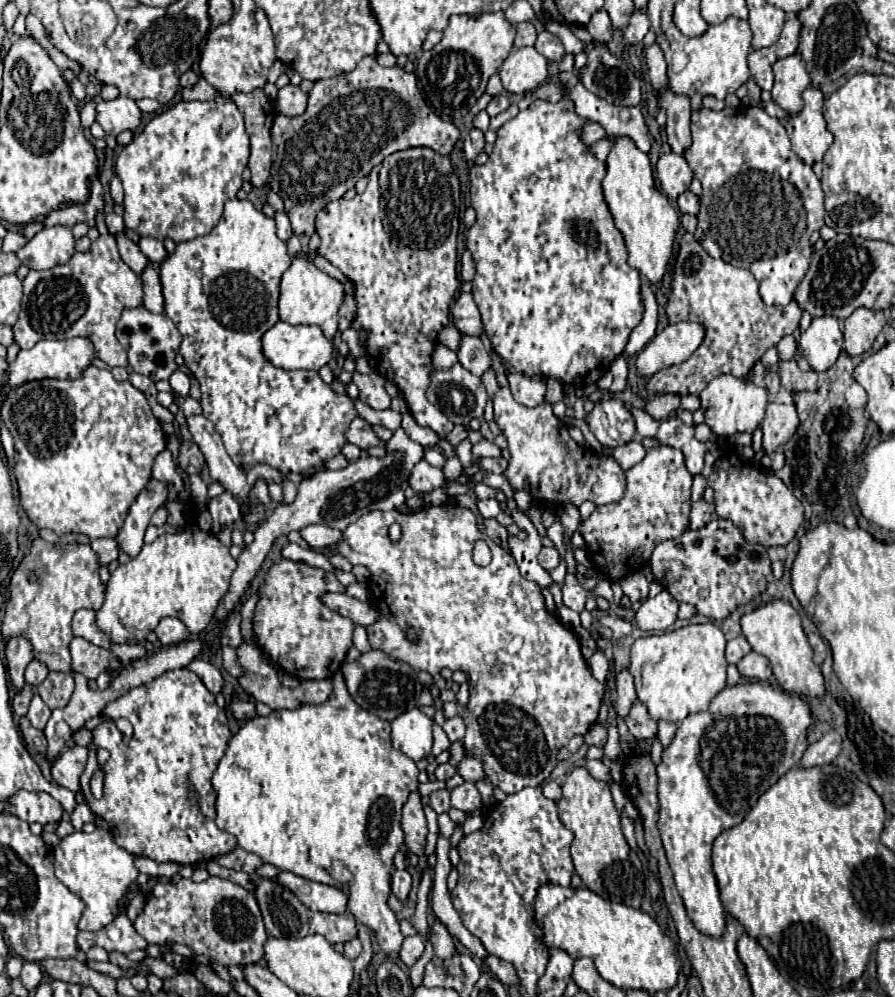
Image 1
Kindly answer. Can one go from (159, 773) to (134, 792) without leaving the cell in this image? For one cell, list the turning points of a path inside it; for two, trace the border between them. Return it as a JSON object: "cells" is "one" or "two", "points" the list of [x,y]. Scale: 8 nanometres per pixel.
{"cells":"one","points":[[149,786]]}

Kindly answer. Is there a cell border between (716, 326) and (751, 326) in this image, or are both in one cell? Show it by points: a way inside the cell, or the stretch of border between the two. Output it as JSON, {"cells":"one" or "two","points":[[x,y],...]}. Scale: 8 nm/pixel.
{"cells":"one","points":[[746,329]]}

